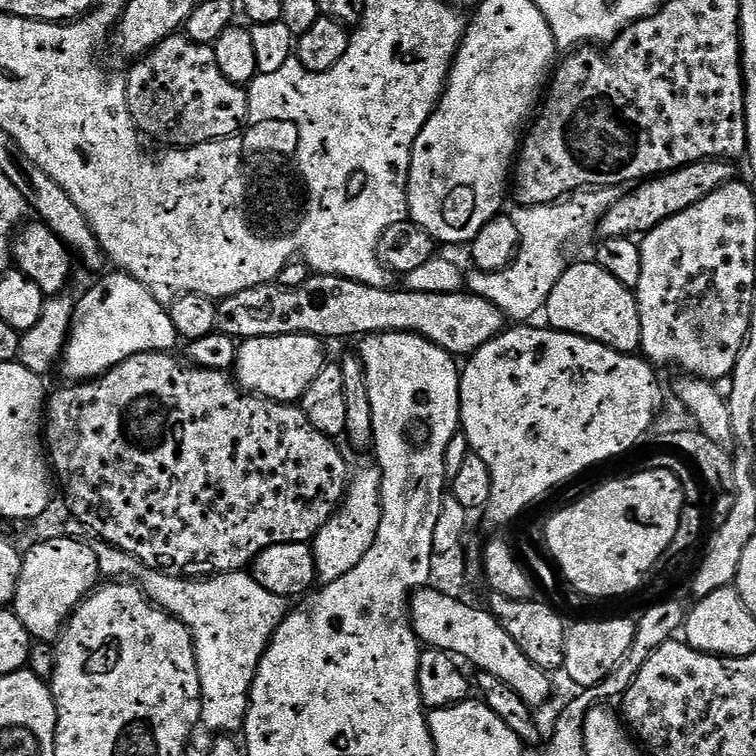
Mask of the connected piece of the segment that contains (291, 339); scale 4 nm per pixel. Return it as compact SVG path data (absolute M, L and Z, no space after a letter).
M306 334L250 338L236 349L234 379L245 392L276 400L279 404L296 404L303 401L310 382L324 369L323 346L321 337Z

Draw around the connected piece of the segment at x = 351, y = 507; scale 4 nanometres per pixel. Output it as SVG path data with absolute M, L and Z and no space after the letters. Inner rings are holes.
M377 465L370 466L357 476L355 473L345 491L341 506L312 541L317 579L321 585L332 584L338 578L342 578L342 574L348 574L358 566L377 537L383 512L383 499L380 494L381 474Z

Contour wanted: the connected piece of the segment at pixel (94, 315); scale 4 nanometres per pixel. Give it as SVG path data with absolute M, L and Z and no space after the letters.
M112 270L109 276L101 275L99 277L100 284L96 284L88 293L85 294L81 300L77 299L74 304L74 311L70 321L70 327L66 333L66 343L62 348L62 368L64 364L64 372L72 382L83 382L85 380L94 380L97 376L103 376L104 373L109 372L114 366L118 366L126 358L136 356L140 352L172 352L175 349L175 344L178 343L178 337L174 330L174 322L172 321L171 311L165 305L158 302L158 298L154 298L154 294L150 294L150 290L146 290L146 286L133 276L128 275L127 272L119 270Z

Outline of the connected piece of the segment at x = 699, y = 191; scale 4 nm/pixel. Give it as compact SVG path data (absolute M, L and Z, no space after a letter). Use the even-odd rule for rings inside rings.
M696 160L693 164L684 164L673 172L665 172L659 176L645 179L635 185L636 192L629 196L621 195L608 207L606 214L600 219L598 232L601 237L631 236L649 232L654 226L661 224L674 214L682 214L694 202L702 202L706 194L714 194L722 186L733 183L737 165L727 160Z

